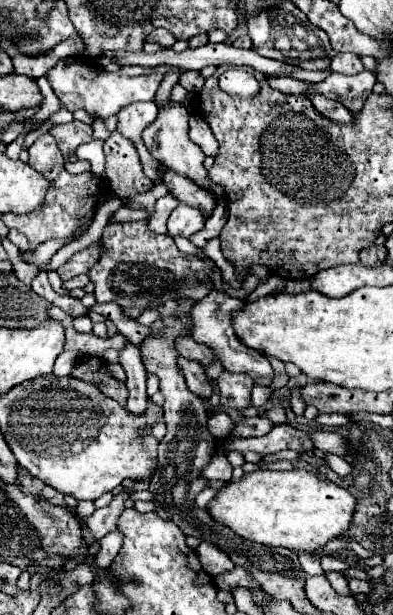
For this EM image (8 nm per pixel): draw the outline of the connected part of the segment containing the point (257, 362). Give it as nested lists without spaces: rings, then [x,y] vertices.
[[[212,289],[206,299],[198,301],[194,307],[192,307],[192,329],[190,329],[190,335],[202,343],[202,345],[208,345],[214,355],[218,357],[218,361],[224,365],[226,371],[232,371],[232,373],[246,373],[250,377],[270,377],[274,379],[274,369],[270,367],[268,359],[264,355],[260,355],[258,351],[254,349],[248,349],[246,345],[242,345],[236,335],[234,335],[234,329],[232,329],[232,321],[230,321],[230,313],[232,311],[238,311],[244,307],[244,301],[240,299],[234,299],[230,297],[226,291],[222,289]]]

